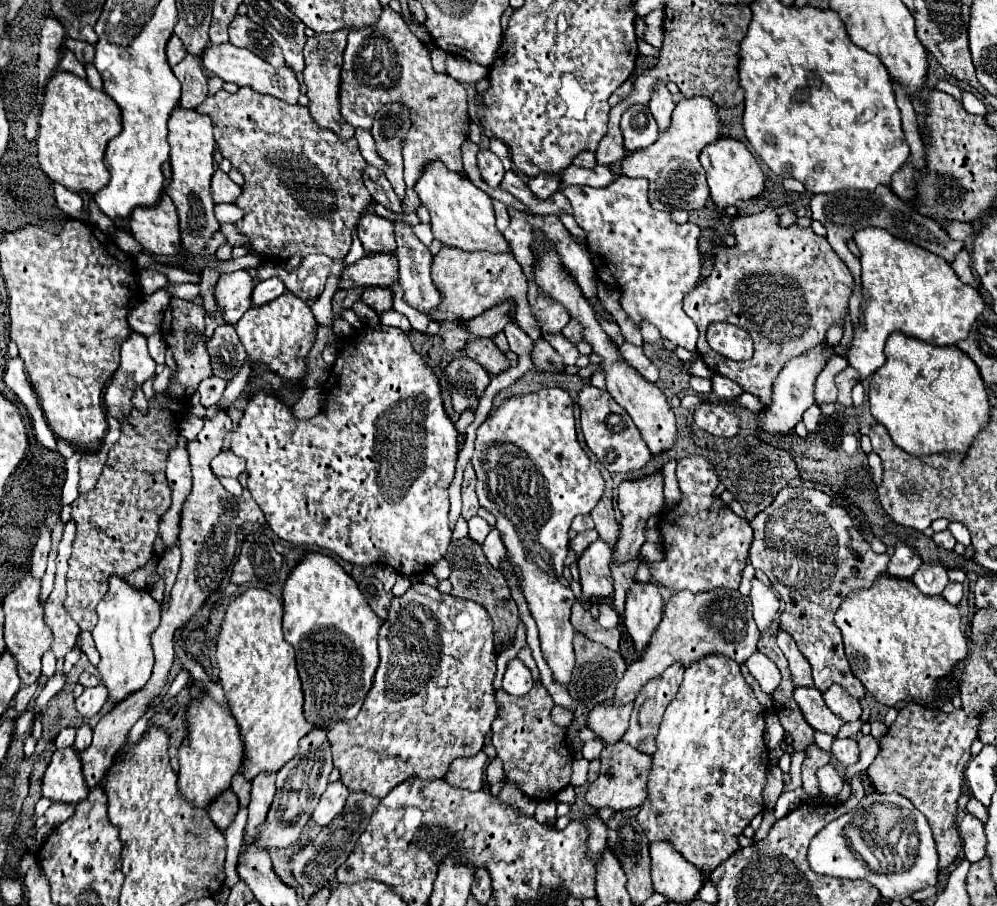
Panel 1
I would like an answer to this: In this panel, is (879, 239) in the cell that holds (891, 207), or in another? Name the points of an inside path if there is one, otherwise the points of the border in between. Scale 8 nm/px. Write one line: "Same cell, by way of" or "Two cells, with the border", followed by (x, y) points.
Two cells, with the border (853, 239), (853, 235), (862, 228), (878, 227), (887, 230), (895, 237), (912, 242), (912, 244), (917, 244), (941, 256), (948, 264), (952, 265)

